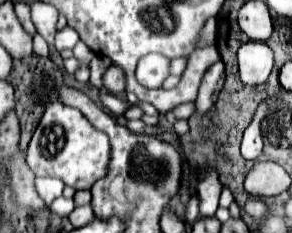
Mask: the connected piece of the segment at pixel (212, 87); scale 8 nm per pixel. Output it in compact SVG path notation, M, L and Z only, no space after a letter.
M219 60L205 72L205 76L201 80L201 88L199 88L199 96L197 96L197 114L207 112L215 104L217 94L223 88L223 82L225 82L225 66Z

